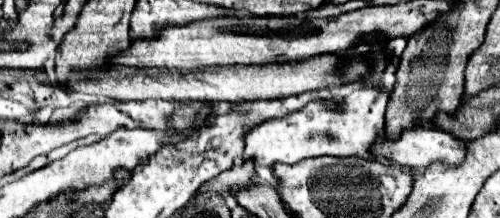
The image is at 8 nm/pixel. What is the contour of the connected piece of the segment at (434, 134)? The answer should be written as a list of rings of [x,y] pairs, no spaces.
[[[418,126],[418,128],[406,128],[398,138],[390,138],[384,132],[378,136],[378,142],[372,144],[370,152],[374,158],[386,158],[392,164],[406,164],[414,166],[414,170],[422,172],[430,162],[438,162],[438,158],[446,158],[446,162],[458,162],[462,158],[462,142],[460,138],[454,138],[452,134],[446,134],[442,130],[430,128],[430,126]]]

